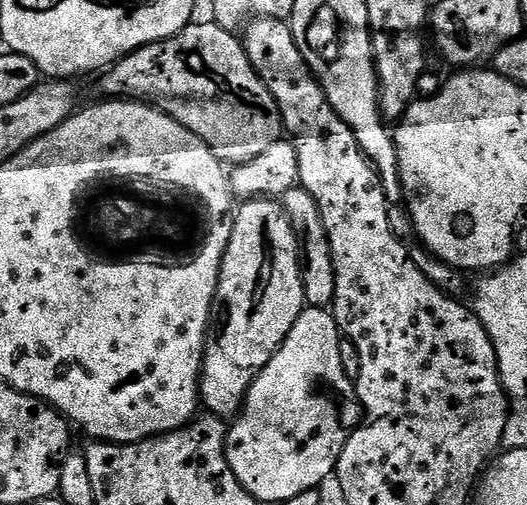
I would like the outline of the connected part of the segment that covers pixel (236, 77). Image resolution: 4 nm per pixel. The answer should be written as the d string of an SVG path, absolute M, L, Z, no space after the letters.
M192 22L173 38L143 48L102 73L99 88L107 98L126 98L158 108L197 134L224 165L244 164L269 150L284 135L275 99L257 73L234 31L214 22Z

